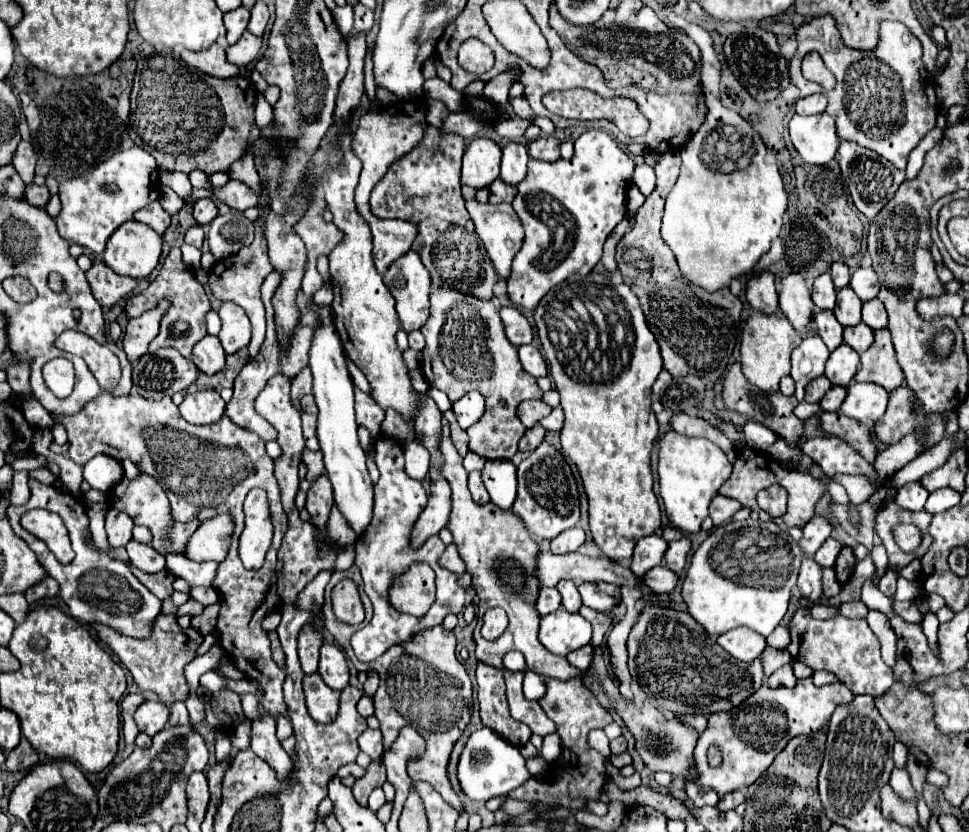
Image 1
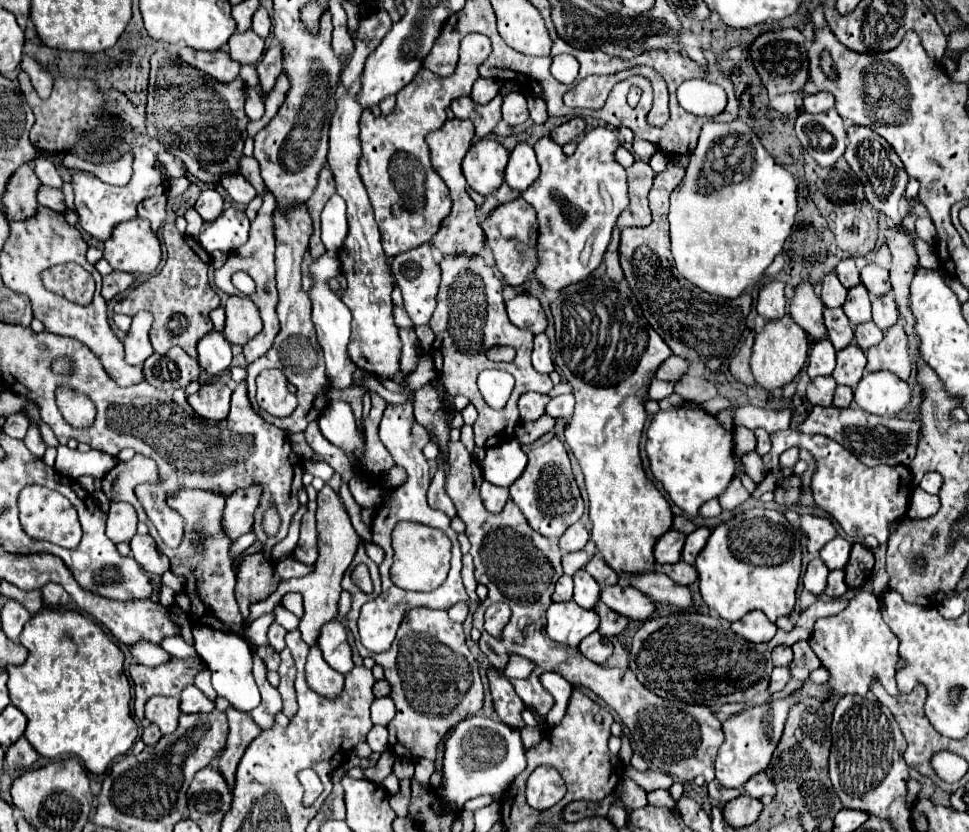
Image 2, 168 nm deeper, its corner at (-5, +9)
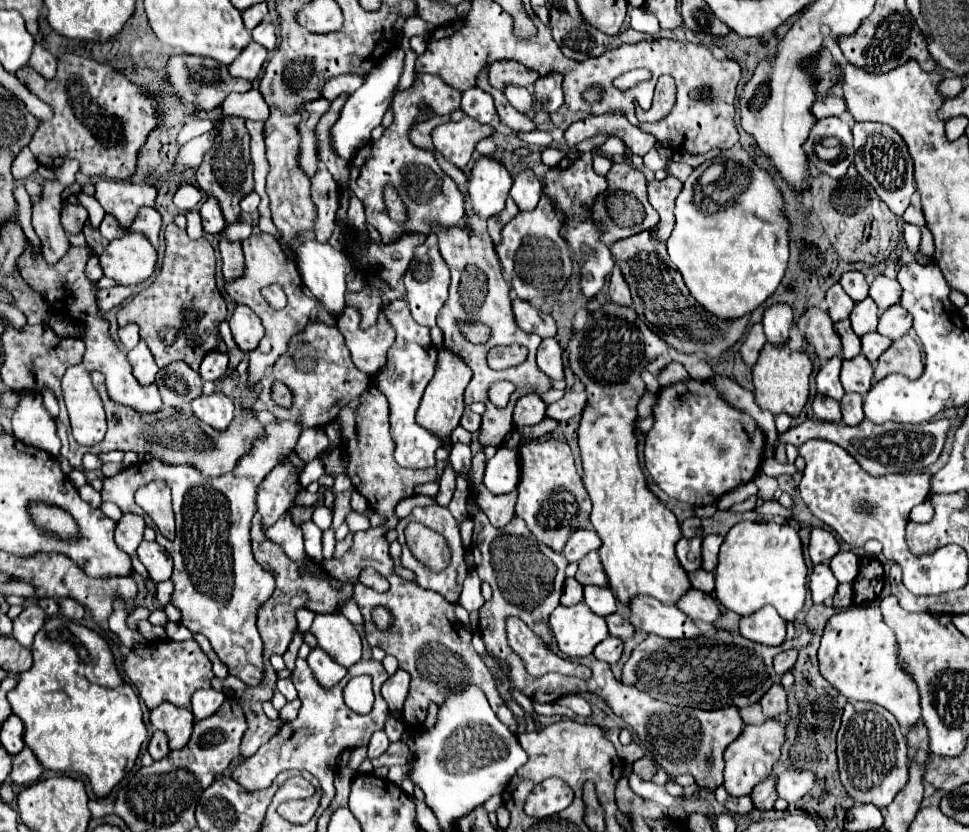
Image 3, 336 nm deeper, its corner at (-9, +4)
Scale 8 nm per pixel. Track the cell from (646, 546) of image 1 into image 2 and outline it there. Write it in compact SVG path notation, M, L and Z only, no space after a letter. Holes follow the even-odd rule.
M669 530L667 534L663 534L655 544L655 558L659 560L659 564L679 562L685 538L687 538L687 534L677 532L677 530Z

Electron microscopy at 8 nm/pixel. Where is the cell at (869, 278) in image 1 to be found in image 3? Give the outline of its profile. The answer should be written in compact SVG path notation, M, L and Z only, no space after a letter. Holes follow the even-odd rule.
M877 275L869 289L869 297L879 305L881 311L899 303L899 293L901 293L899 283L893 279L887 279L885 275Z

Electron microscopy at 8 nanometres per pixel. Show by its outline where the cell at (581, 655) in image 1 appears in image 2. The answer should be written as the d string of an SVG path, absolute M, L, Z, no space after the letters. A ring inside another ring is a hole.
M593 632L579 644L579 650L585 658L599 662L599 664L605 664L607 658L613 654L613 644L609 638L601 636L599 632Z

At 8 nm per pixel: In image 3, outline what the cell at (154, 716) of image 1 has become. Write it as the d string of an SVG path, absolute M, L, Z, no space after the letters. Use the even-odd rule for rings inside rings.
M161 703L149 715L149 721L155 729L163 731L169 737L171 749L181 749L193 729L193 713L185 707L175 707L173 703Z

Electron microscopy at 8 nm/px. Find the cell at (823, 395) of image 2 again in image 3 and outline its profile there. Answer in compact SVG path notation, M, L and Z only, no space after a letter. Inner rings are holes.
M817 393L813 399L813 411L815 411L815 417L823 419L823 421L839 421L841 419L839 401L835 401L833 397L821 395L821 393Z

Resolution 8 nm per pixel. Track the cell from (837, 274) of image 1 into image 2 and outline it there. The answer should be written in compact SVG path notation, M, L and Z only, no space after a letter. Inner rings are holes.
M847 258L847 260L841 260L837 264L837 276L841 280L841 284L849 290L849 288L855 288L861 280L859 280L859 270L855 266L855 260L853 258Z

